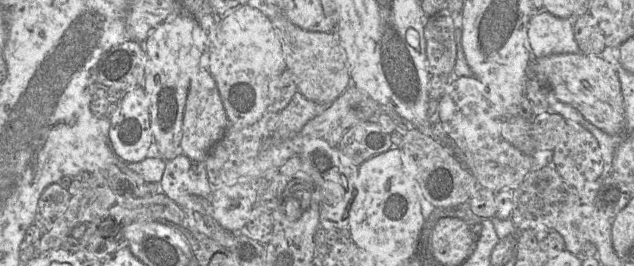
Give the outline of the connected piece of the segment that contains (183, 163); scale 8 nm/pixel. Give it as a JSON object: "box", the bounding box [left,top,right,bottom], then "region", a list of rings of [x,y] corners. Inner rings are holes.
{"box":[160,153,214,208],"region":[[[183,153],[167,160],[160,189],[181,208],[185,204],[185,197],[210,199],[214,190],[204,162],[195,162]]]}

